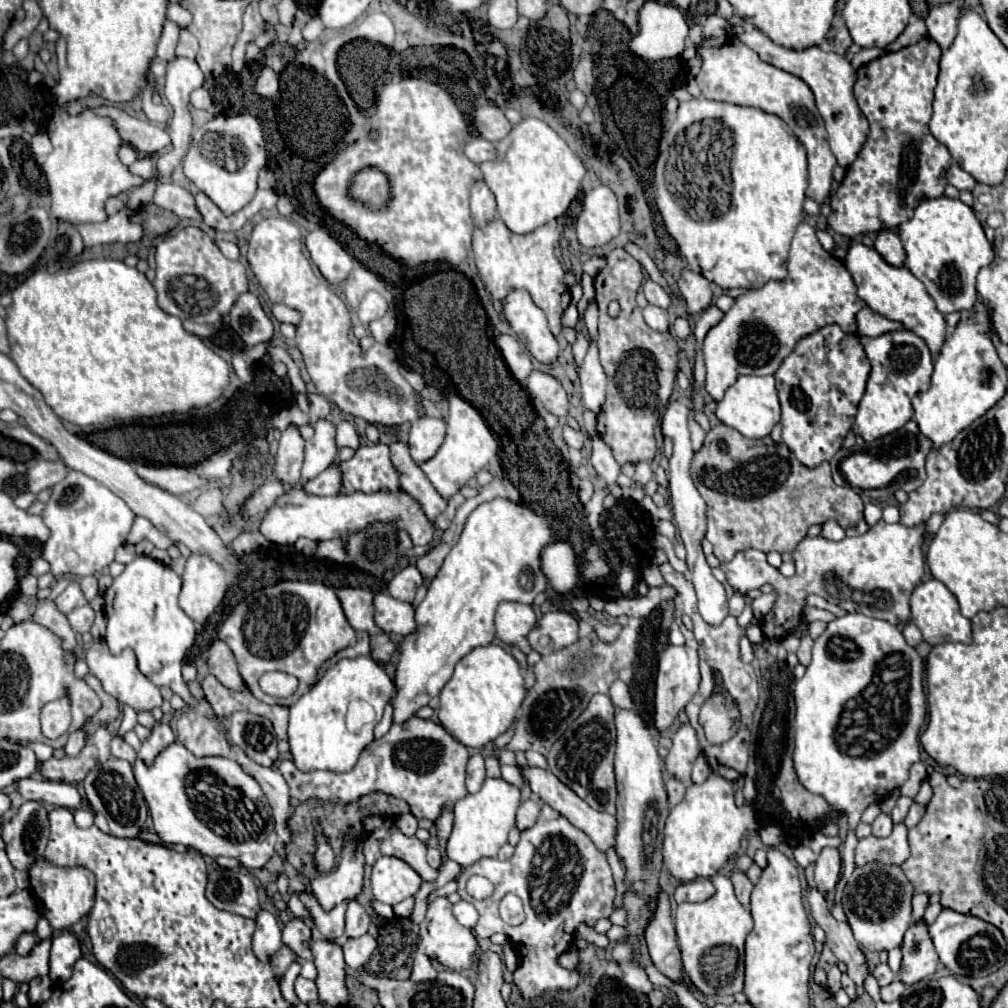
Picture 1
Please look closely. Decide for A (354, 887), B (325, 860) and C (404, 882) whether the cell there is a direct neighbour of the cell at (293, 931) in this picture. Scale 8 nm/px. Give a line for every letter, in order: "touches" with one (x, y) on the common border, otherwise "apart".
A: apart
B: apart
C: apart

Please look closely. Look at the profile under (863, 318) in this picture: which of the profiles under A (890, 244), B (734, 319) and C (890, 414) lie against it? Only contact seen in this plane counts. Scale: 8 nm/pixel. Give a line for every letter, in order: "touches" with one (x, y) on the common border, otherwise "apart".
A: apart
B: touches (856, 320)
C: touches (881, 334)

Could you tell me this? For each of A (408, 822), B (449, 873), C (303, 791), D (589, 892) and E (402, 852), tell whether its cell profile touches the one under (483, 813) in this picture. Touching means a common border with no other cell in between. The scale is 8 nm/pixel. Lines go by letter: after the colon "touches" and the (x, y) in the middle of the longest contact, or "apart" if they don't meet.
A: apart
B: touches (456, 862)
C: touches (458, 798)
D: touches (479, 859)
E: apart

